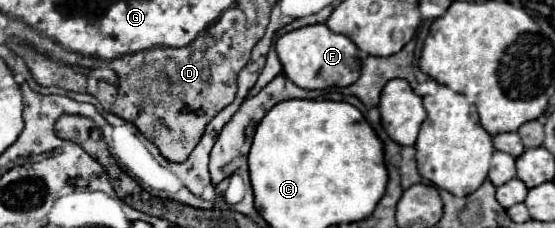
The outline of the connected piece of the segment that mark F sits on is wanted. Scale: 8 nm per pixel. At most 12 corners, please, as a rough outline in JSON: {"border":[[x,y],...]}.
{"border":[[327,25],[275,43],[285,75],[303,89],[359,79],[357,47]]}

